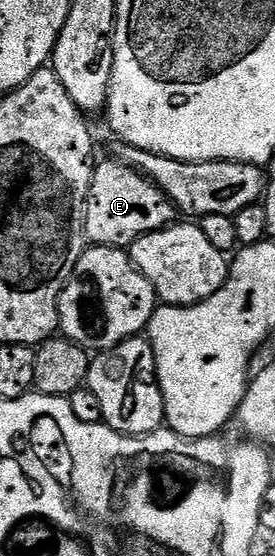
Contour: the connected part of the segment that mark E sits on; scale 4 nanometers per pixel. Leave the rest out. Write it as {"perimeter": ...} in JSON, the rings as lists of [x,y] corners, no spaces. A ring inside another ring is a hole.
{"perimeter":[[[109,159],[94,170],[86,199],[86,238],[94,246],[126,250],[144,234],[175,223],[176,209],[148,177],[117,159]]]}

